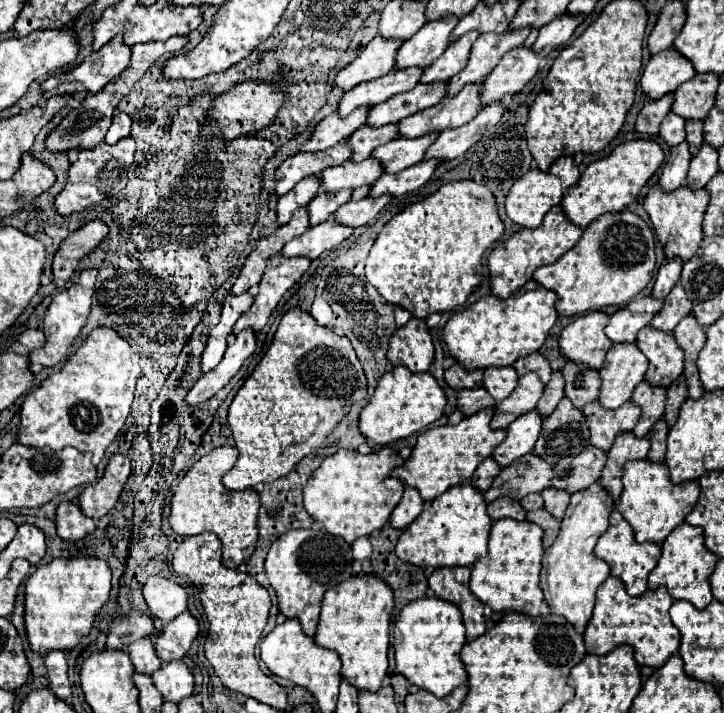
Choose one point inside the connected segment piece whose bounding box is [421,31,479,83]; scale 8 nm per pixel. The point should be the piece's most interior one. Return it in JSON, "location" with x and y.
{"location":[455,58]}

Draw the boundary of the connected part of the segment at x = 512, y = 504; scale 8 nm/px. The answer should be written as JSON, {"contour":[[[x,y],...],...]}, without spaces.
{"contour":[[[497,499],[487,507],[487,515],[493,521],[499,519],[515,519],[515,521],[525,521],[525,509],[519,505],[519,501],[513,499]]]}

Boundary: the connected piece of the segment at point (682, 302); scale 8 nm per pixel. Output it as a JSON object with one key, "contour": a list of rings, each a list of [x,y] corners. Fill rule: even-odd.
{"contour":[[[677,283],[671,293],[667,295],[667,299],[663,301],[663,309],[651,319],[651,327],[653,329],[659,329],[659,331],[665,331],[665,333],[671,333],[675,329],[675,325],[687,317],[691,313],[691,301],[687,299],[683,287]]]}

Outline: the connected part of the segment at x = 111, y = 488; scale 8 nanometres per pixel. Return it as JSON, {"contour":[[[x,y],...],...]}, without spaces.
{"contour":[[[119,453],[111,455],[103,477],[81,491],[79,495],[81,511],[91,519],[107,515],[107,511],[113,509],[113,505],[117,503],[129,475],[131,475],[131,461]]]}

